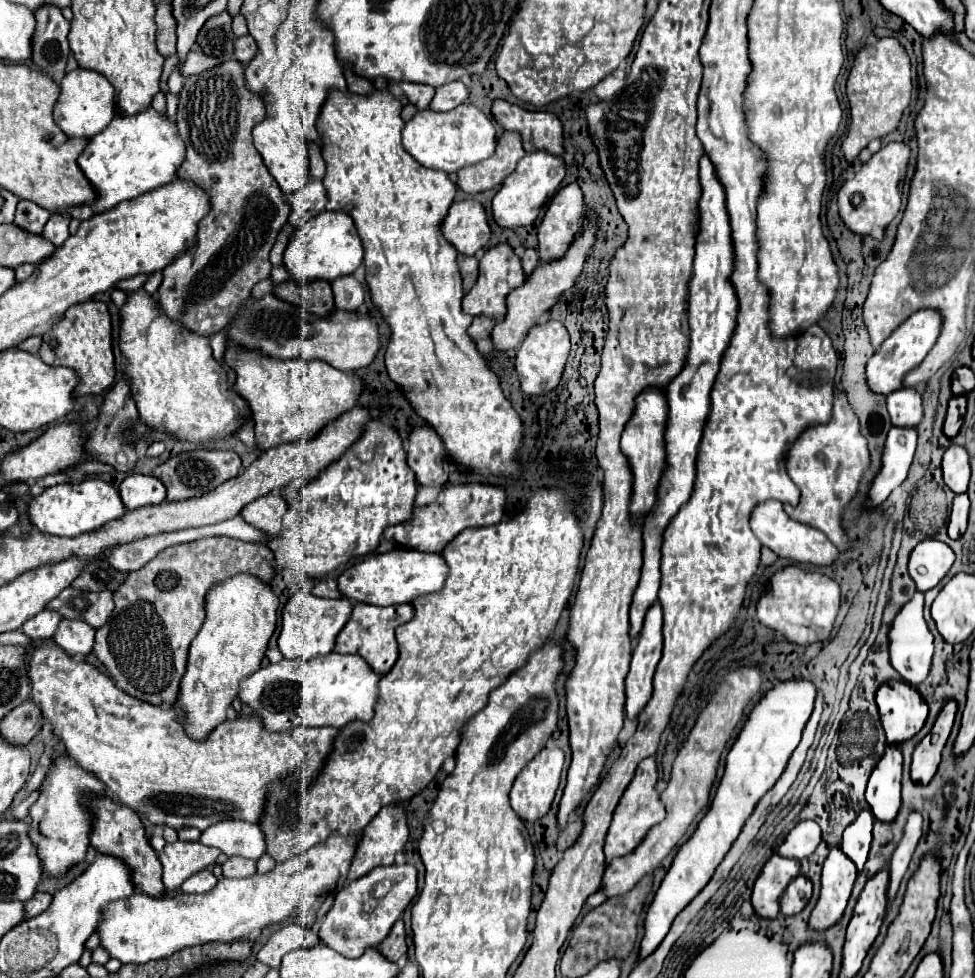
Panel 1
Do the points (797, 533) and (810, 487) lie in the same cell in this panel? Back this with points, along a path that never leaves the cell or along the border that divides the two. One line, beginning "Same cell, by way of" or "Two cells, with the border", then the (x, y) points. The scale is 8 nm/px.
Two cells, with the border (784, 505), (785, 512), (793, 520), (801, 522), (801, 524), (807, 526), (812, 526), (812, 529), (820, 530), (840, 551)

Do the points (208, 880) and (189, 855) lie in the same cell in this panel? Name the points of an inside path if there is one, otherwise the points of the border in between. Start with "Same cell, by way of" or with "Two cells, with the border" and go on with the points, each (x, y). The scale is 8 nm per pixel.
Two cells, with the border (181, 889), (183, 882), (186, 882), (187, 878), (190, 878), (191, 876), (193, 876), (193, 874), (196, 874), (201, 870), (212, 868)

